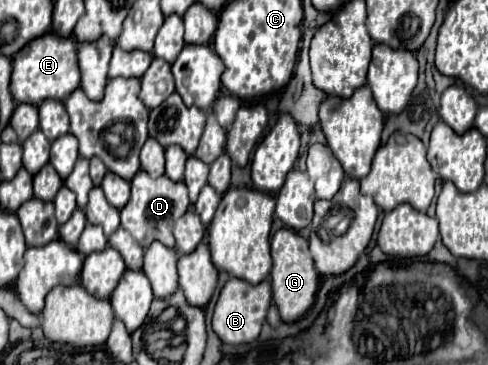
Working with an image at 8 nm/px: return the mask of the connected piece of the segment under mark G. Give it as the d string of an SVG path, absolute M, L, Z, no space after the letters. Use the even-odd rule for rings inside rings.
M279 229L271 241L271 257L273 257L273 269L271 269L273 301L279 309L281 319L285 323L293 323L301 319L307 313L307 309L313 305L319 287L319 273L313 267L309 243L291 229Z

